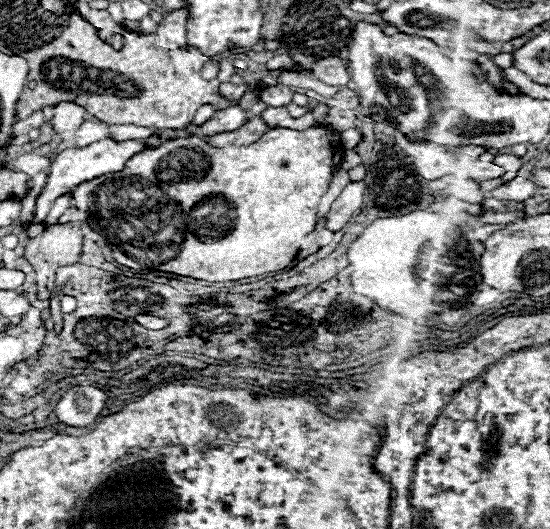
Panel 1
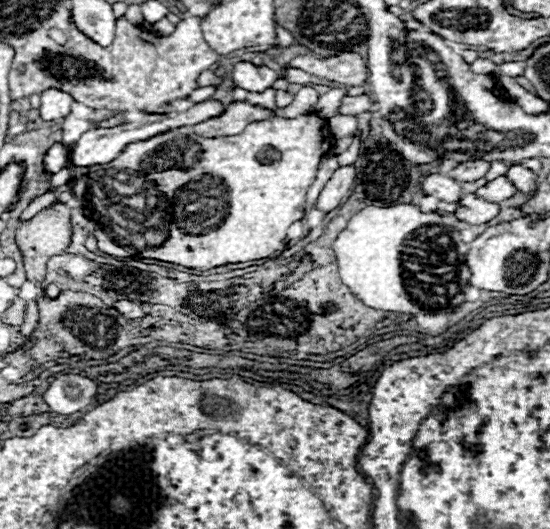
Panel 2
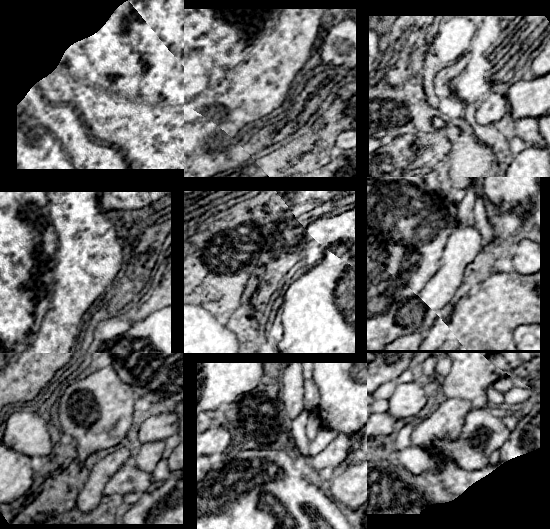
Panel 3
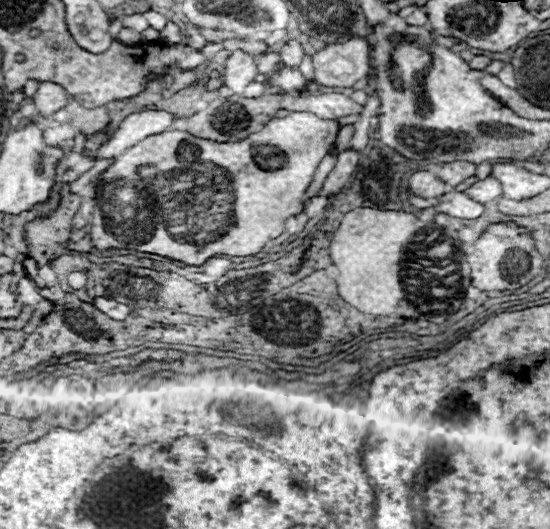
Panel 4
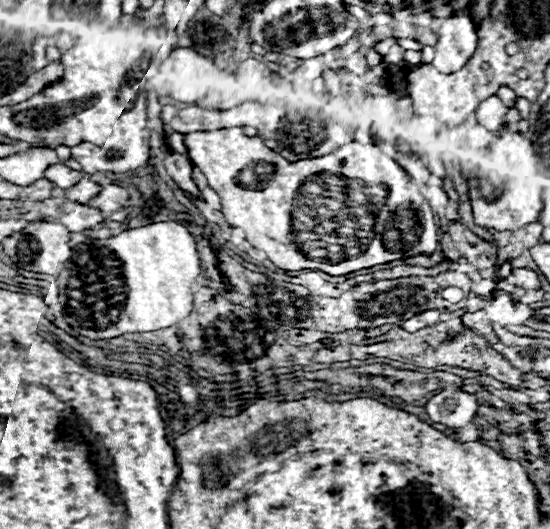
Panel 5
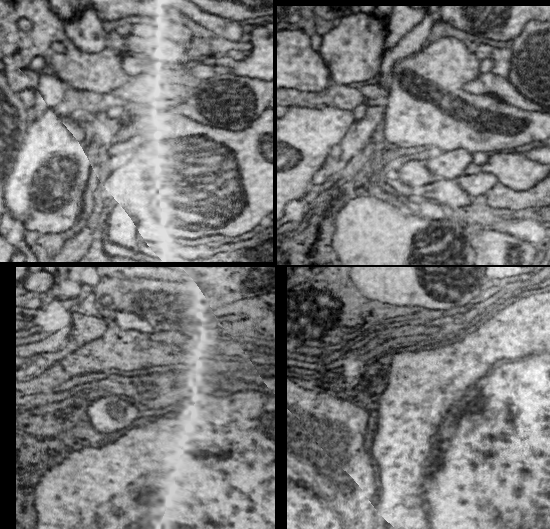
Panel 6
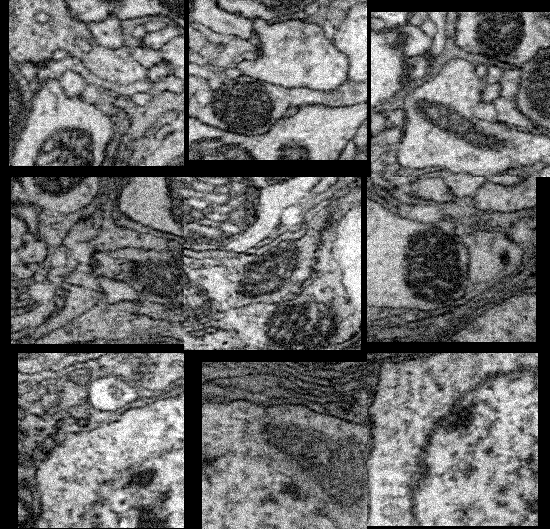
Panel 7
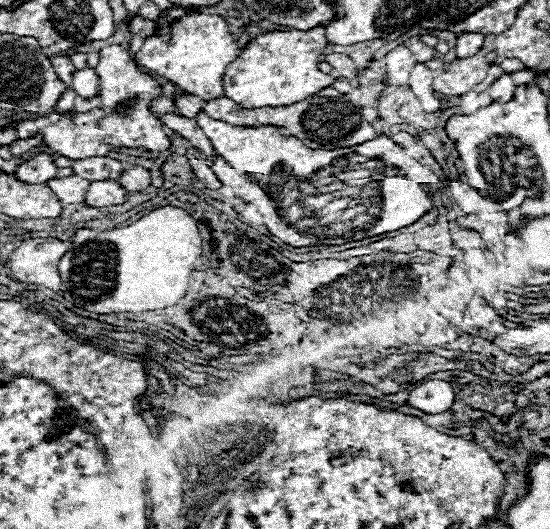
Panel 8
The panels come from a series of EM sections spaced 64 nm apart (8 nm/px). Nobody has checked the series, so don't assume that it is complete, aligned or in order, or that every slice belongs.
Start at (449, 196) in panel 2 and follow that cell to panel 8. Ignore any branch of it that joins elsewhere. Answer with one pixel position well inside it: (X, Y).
(137, 180)

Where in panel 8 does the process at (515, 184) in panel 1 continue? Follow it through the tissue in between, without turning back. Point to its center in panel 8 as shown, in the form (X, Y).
(69, 190)

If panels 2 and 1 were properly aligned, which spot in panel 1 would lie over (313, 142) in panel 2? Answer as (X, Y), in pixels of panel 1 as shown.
(327, 153)

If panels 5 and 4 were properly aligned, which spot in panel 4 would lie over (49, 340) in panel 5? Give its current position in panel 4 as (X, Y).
(481, 325)

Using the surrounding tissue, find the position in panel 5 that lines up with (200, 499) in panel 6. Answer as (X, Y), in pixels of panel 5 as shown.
(358, 510)

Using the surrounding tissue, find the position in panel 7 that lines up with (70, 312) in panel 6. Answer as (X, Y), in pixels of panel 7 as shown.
(58, 284)

